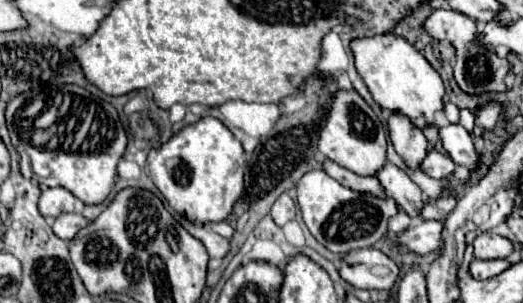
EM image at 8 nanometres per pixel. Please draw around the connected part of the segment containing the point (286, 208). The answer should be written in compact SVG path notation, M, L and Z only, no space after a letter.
M283 192L283 194L275 200L275 204L271 206L271 218L275 220L277 226L283 226L283 224L289 222L293 216L295 216L295 204L293 204L293 200L289 198L289 194Z

